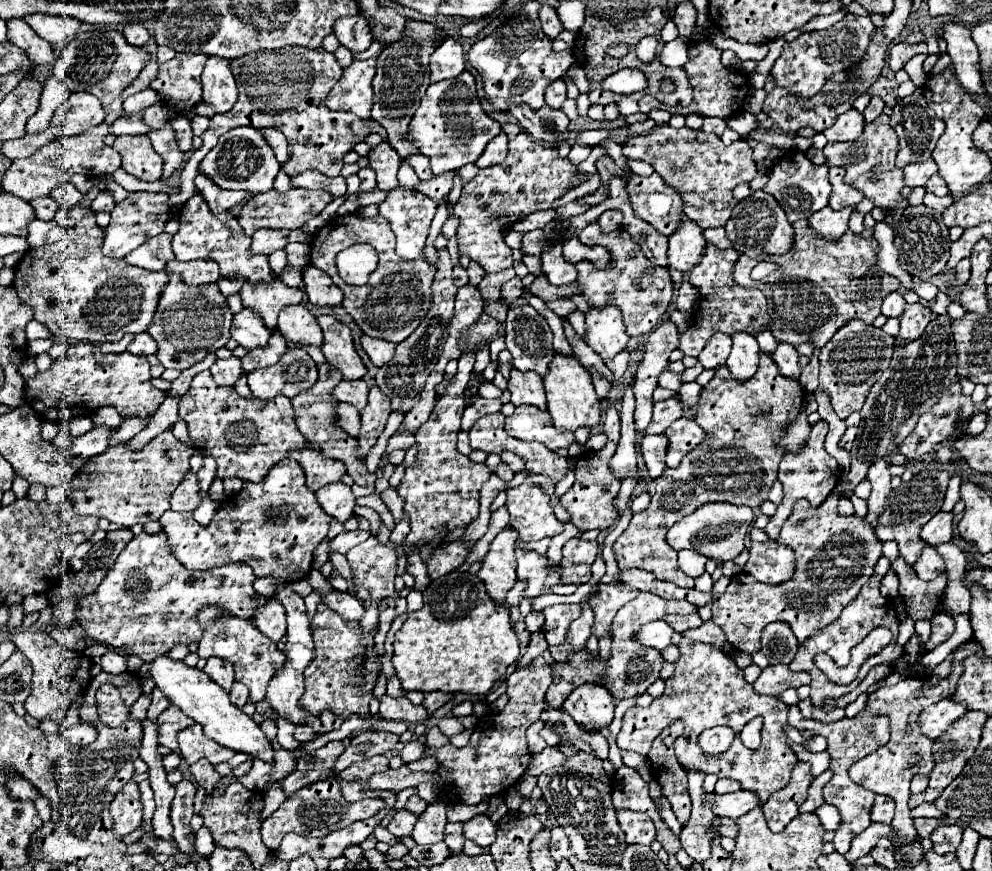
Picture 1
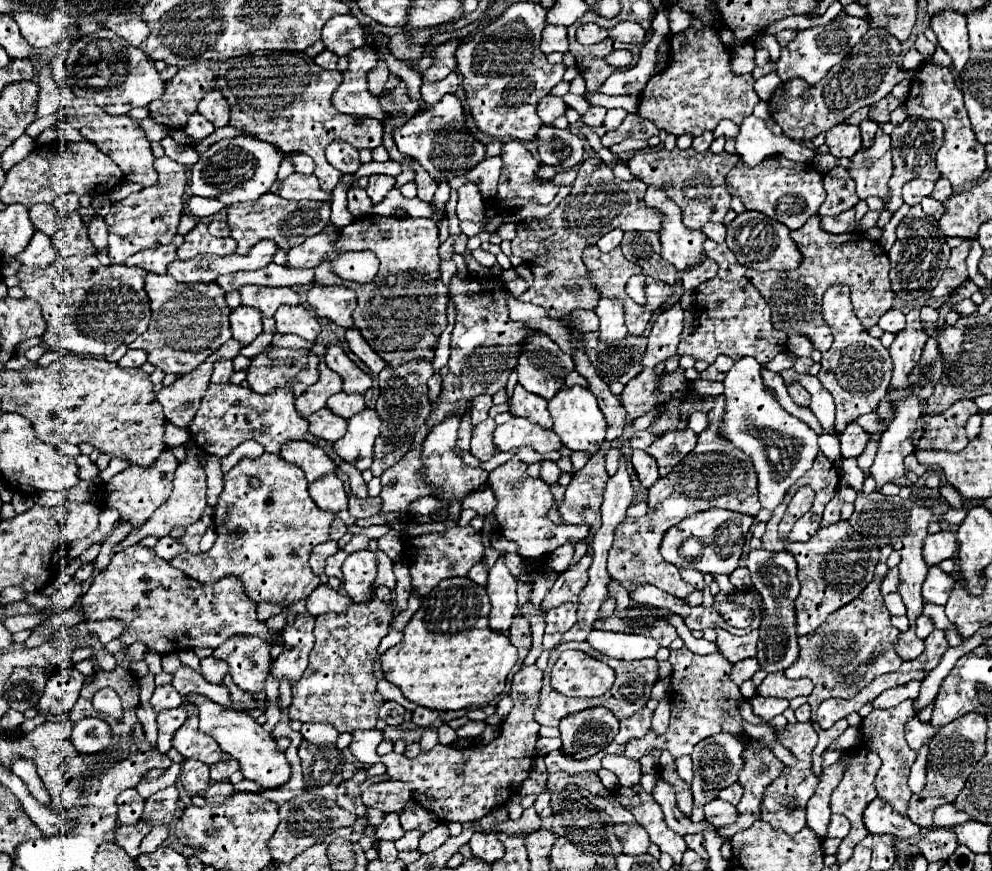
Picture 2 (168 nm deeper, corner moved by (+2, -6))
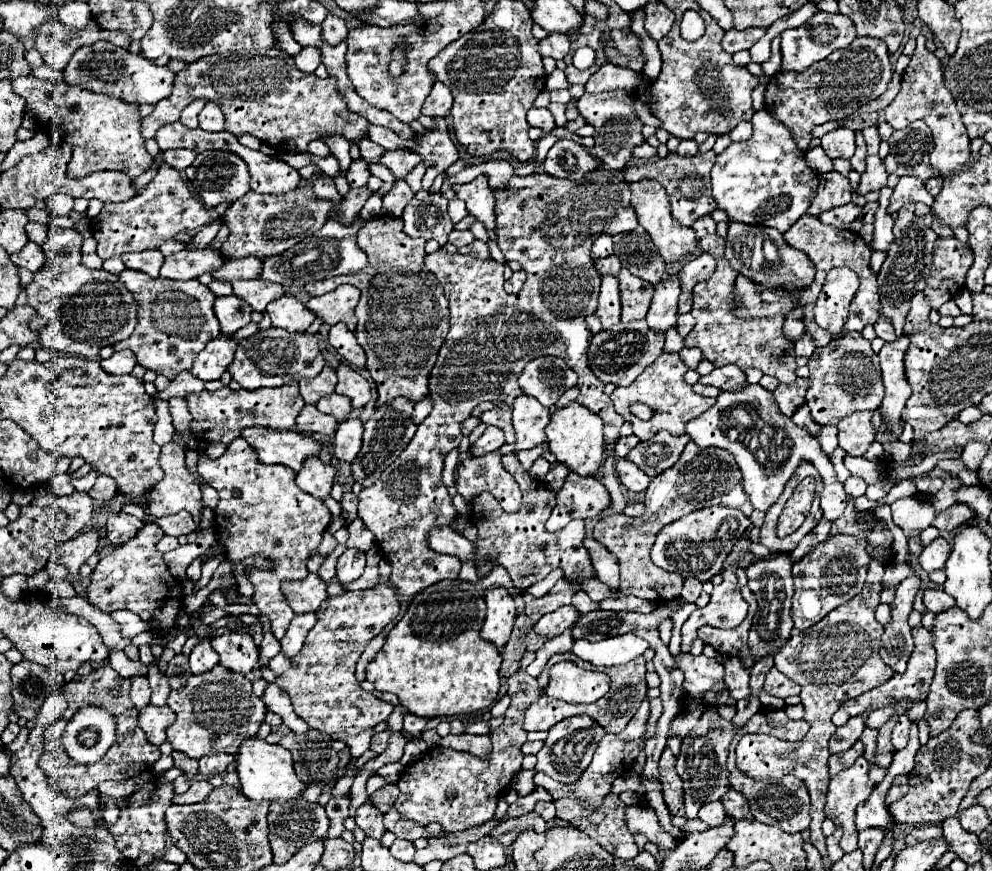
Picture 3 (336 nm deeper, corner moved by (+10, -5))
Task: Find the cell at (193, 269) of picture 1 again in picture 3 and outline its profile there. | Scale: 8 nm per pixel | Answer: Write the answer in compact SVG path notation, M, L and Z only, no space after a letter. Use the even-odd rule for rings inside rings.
M184 249L184 251L178 251L170 257L166 257L166 261L160 269L160 277L188 281L188 279L196 279L202 273L216 271L218 267L222 267L222 263L224 263L224 257L218 251Z

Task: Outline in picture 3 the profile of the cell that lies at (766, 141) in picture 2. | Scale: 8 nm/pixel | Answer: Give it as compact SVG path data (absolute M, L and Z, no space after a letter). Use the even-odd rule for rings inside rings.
M750 121L748 123L740 123L732 133L730 133L730 139L732 141L748 141L753 134L753 126Z

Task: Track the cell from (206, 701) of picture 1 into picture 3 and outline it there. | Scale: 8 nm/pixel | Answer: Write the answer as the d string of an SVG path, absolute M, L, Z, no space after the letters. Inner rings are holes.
M244 739L238 751L238 775L240 775L240 789L242 793L260 803L260 801L270 801L270 803L284 803L290 799L298 799L304 789L308 787L304 781L298 779L294 767L292 767L292 755L280 745L270 745L264 739Z

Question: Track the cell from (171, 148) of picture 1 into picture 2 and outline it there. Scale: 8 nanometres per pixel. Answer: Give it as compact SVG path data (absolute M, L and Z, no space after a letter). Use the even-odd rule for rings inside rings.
M168 156L156 158L154 168L158 172L158 184L150 188L142 188L138 194L128 196L126 200L114 204L108 222L110 222L110 236L108 236L108 254L110 264L124 264L124 260L140 250L154 248L158 244L170 244L172 236L176 234L180 216L184 212L184 188L186 188L186 168Z

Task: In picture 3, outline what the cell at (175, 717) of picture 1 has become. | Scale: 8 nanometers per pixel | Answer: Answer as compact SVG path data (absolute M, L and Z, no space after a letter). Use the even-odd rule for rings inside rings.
M148 705L140 711L138 715L138 725L140 729L146 733L146 739L152 745L162 745L166 741L166 727L172 725L176 719L176 715L164 705L164 707L156 707L156 705Z

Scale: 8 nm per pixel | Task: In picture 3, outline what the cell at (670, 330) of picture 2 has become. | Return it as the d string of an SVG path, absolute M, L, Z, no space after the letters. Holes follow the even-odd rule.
M670 275L668 279L654 285L654 297L646 321L652 331L666 333L672 325L676 325L676 309L678 309L678 295L680 295L680 279Z

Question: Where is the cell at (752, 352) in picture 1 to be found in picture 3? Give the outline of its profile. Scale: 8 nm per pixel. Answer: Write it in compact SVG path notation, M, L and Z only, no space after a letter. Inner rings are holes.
M750 385L746 391L720 393L710 411L686 423L686 433L698 447L722 447L736 457L744 479L744 491L758 511L768 511L778 501L784 485L788 483L788 469L796 469L802 459L808 459L822 475L824 489L820 495L820 505L824 517L828 521L836 521L848 505L850 497L844 491L844 485L836 481L834 467L820 443L796 427L790 417L782 415L774 403L774 395L760 385Z

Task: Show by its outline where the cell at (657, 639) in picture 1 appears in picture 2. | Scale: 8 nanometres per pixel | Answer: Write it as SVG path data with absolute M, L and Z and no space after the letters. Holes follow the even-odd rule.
M592 630L588 634L588 644L612 658L620 660L642 660L654 658L660 650L658 640L640 636L640 634L624 634L624 632L604 632Z

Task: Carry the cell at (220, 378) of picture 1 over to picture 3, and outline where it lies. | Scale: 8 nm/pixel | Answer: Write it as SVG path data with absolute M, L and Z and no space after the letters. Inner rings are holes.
M222 333L216 339L210 339L208 345L200 351L200 355L194 359L190 373L202 381L220 379L226 367L232 363L234 351L236 351L234 337Z

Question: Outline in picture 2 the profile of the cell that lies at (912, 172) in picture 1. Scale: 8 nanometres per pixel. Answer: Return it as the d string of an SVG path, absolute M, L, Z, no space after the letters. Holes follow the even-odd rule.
M910 180L902 188L902 198L904 198L906 204L914 206L924 196L928 196L932 192L932 188L934 188L934 182L930 182L930 180Z

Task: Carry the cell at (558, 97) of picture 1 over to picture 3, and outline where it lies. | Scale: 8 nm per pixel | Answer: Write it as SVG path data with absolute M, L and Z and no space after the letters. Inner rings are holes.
M530 109L528 111L528 123L532 127L538 127L542 131L552 131L556 125L554 125L554 117L548 109Z

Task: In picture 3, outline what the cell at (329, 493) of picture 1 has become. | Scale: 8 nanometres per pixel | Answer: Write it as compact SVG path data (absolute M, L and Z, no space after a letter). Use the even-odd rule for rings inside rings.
M310 455L296 475L296 485L318 499L326 499L330 495L336 475L338 471L334 469L334 465L322 463L318 455Z

